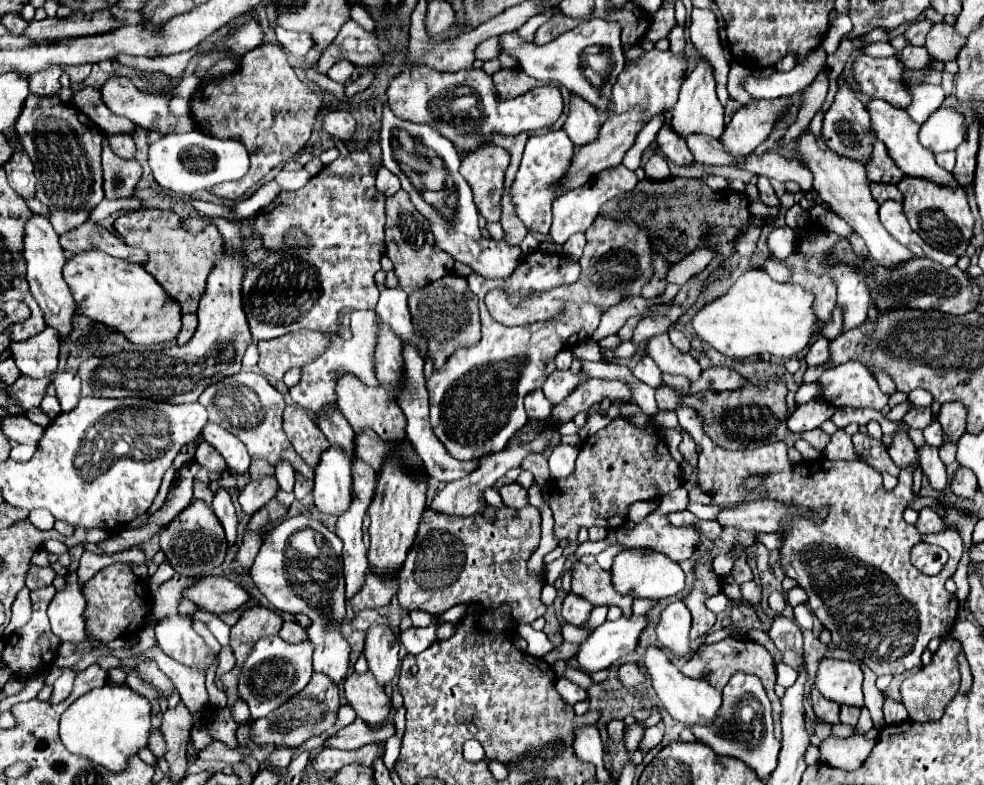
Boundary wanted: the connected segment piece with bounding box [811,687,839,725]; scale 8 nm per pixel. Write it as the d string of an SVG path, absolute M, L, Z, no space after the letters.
M815 687L811 689L811 701L813 701L813 711L815 711L817 719L821 719L829 725L839 723L839 705L833 701L825 701Z

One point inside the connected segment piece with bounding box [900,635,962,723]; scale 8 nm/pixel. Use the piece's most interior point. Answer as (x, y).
(925, 694)

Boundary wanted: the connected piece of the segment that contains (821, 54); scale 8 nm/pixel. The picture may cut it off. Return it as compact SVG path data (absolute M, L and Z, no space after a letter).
M817 45L813 53L809 53L803 61L799 61L791 71L787 73L771 73L769 77L757 77L753 71L747 75L743 81L745 91L753 99L777 99L777 97L787 97L803 91L813 83L813 79L825 69L825 49L823 45Z

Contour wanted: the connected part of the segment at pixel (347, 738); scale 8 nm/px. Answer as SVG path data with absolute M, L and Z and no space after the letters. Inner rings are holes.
M359 717L345 729L341 729L337 735L333 735L325 747L335 747L335 749L357 749L367 743L377 743L377 741L387 741L389 737L395 735L395 725L385 723L381 727L365 725Z

